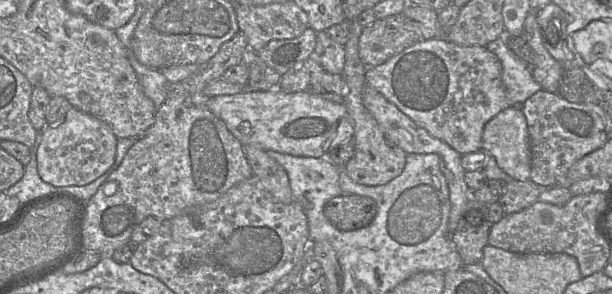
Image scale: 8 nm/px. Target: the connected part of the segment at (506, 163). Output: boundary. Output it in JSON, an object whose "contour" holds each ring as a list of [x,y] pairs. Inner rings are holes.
{"contour":[[[509,106],[488,121],[482,134],[482,150],[494,157],[498,166],[513,180],[530,179],[530,139],[521,106]]]}

